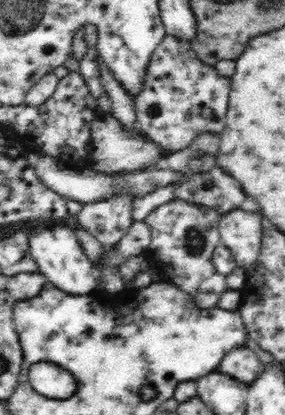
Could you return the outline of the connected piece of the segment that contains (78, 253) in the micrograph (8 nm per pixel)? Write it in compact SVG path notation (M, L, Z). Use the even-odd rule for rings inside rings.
M52 226L52 228L32 228L30 230L30 254L38 262L39 272L46 278L48 283L64 291L66 294L94 294L98 292L98 280L95 275L91 260L83 251L78 242L77 234L74 234L74 228L70 230L68 226Z

